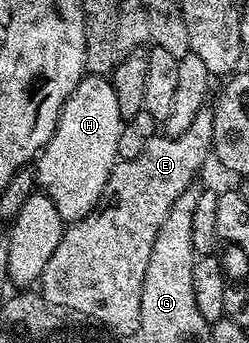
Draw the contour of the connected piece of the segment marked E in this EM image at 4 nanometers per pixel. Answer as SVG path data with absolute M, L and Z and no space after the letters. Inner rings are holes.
M206 109L195 117L195 125L187 133L176 137L153 135L139 157L117 162L105 186L105 204L77 223L68 224L55 253L51 253L51 261L47 261L39 280L46 304L50 308L68 305L87 311L93 323L104 320L141 327L143 281L147 261L151 261L151 245L155 245L159 225L167 221L175 197L194 186L193 178L205 158L210 158L212 149L213 112Z

